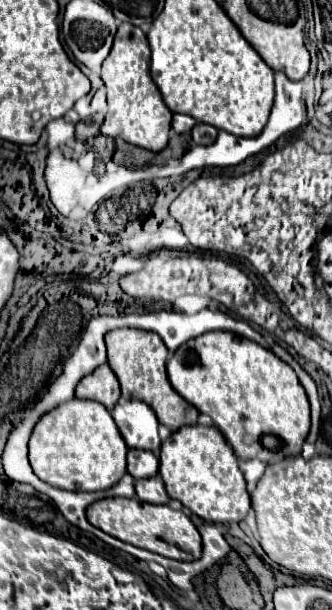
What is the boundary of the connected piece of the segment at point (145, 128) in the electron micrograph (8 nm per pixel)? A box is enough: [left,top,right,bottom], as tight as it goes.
[101,23,173,151]

